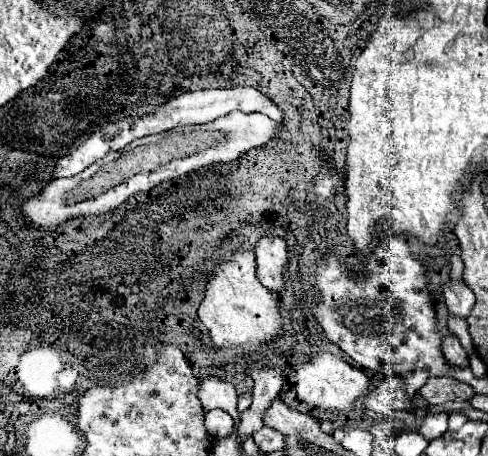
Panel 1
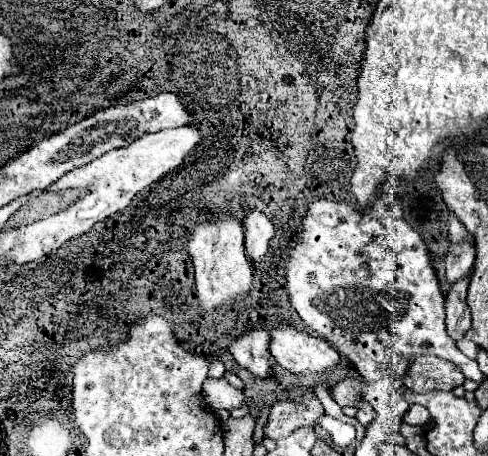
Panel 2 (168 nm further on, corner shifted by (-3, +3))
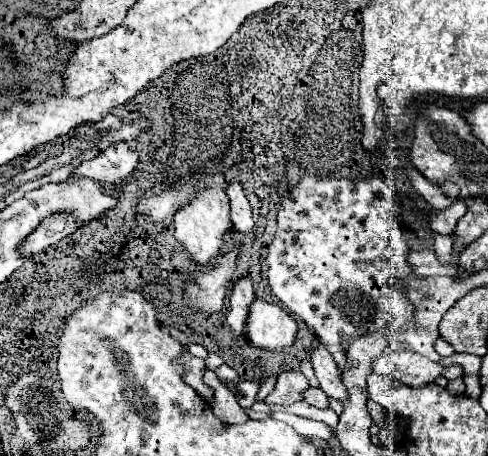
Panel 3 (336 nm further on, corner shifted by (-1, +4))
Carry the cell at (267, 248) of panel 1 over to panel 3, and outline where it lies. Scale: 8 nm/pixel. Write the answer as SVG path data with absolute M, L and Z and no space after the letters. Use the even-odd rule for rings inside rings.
M236 182L236 184L230 184L228 190L226 190L228 198L230 198L230 208L232 208L232 224L234 224L234 230L238 230L240 234L250 234L254 230L254 214L252 214L252 206L250 202L246 200L244 196L244 190L242 186Z

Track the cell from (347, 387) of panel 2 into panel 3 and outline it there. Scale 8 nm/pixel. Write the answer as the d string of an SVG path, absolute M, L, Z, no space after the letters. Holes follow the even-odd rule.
M308 388L304 402L318 406L318 408L328 408L330 406L330 396L322 388Z

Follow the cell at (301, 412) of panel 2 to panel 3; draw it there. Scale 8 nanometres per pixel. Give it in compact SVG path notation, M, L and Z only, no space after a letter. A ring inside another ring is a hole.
M282 372L278 376L276 388L266 396L266 404L270 406L288 406L288 404L296 404L302 402L302 394L308 390L308 380L302 372Z

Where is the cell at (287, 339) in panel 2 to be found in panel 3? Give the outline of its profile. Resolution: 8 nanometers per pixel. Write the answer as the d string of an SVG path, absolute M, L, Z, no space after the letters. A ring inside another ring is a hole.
M254 300L254 306L250 306L250 322L246 324L250 342L262 350L282 352L290 348L298 336L296 320L280 306L264 300Z

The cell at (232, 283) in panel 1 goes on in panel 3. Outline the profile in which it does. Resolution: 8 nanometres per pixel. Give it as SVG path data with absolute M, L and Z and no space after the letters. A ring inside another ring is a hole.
M206 188L188 206L180 208L174 214L174 226L176 226L174 238L178 238L178 242L190 254L190 258L200 266L210 264L210 260L214 260L222 254L222 248L226 244L226 236L232 230L230 202L228 202L226 192L222 188Z

